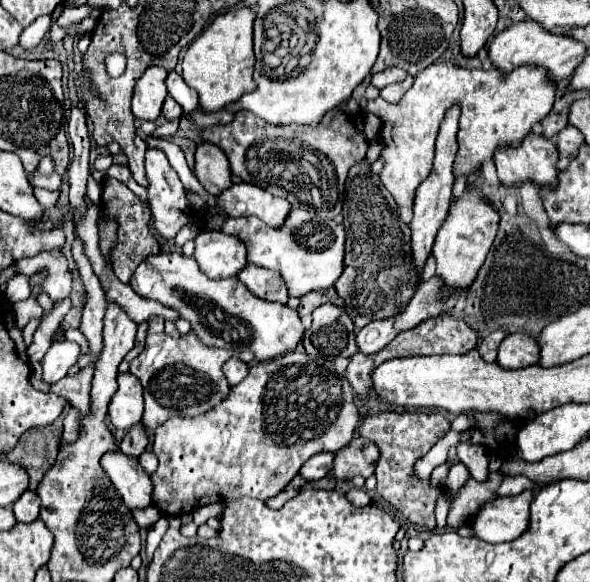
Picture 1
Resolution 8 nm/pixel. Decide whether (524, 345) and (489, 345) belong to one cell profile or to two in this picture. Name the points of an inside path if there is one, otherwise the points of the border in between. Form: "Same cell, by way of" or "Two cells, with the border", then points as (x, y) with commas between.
Two cells, with the border (496, 361), (499, 343), (502, 343), (502, 340), (507, 335)

